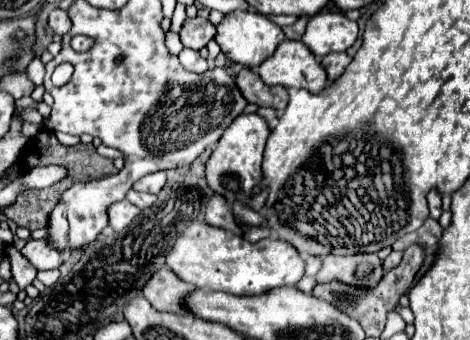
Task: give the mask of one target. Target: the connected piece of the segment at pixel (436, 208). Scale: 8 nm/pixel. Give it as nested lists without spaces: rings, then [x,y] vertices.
[[[432,190],[428,194],[428,206],[430,206],[430,216],[438,220],[442,214],[442,200],[440,200],[440,194],[436,190]]]

